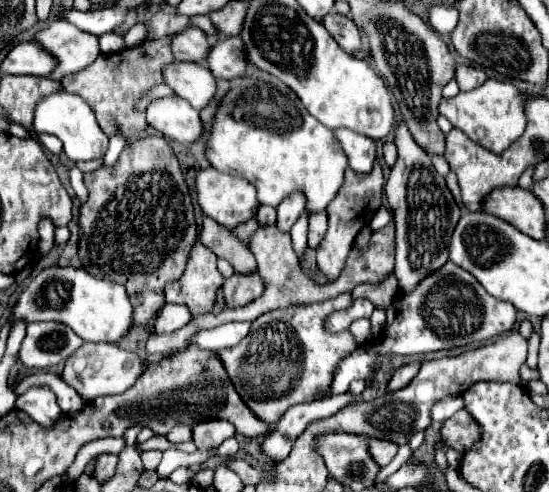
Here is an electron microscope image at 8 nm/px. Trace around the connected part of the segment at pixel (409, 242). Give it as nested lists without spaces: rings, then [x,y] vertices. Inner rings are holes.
[[[404,122],[396,124],[394,144],[398,148],[398,160],[390,168],[384,192],[396,220],[394,274],[398,278],[400,292],[410,292],[422,278],[438,270],[448,260],[446,248],[458,224],[460,208],[456,206],[444,178],[434,170],[430,156],[426,156],[424,150],[420,150],[420,146],[412,140]]]

